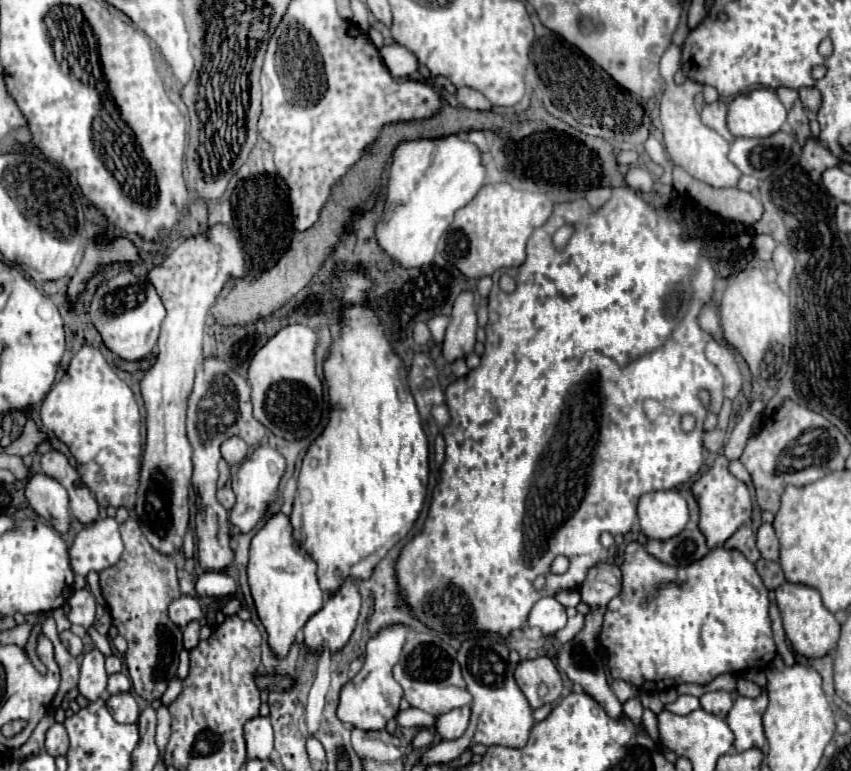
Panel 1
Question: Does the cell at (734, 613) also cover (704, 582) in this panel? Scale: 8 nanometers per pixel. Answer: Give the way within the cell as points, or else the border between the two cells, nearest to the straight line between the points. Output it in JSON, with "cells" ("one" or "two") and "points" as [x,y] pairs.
{"cells":"one","points":[[734,615],[719,611],[715,602]]}

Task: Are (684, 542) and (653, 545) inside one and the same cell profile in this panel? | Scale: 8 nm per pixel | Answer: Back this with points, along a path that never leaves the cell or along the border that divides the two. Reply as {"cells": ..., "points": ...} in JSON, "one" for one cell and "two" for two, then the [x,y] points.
{"cells":"one","points":[[666,549],[660,555]]}

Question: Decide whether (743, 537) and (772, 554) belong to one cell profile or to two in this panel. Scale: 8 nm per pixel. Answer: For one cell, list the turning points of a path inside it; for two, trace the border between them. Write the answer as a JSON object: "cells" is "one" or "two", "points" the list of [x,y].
{"cells":"two","points":[[755,530],[756,544],[758,550],[760,551],[761,557]]}

